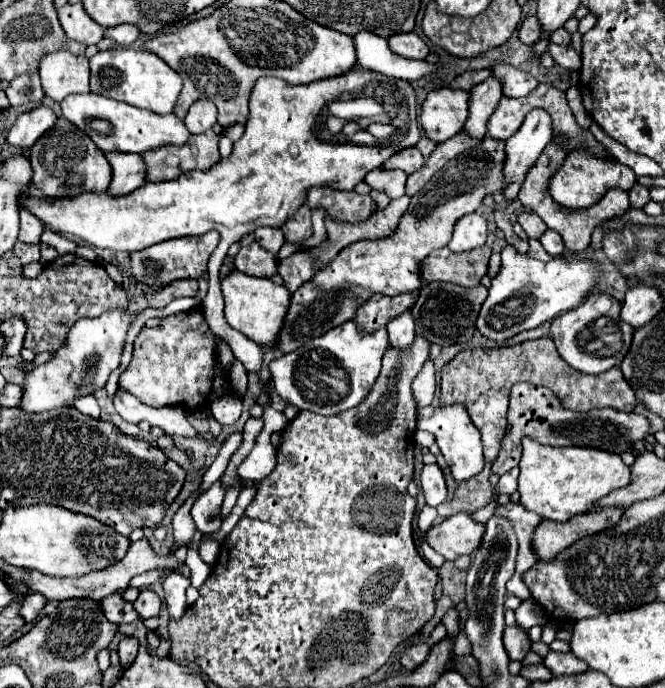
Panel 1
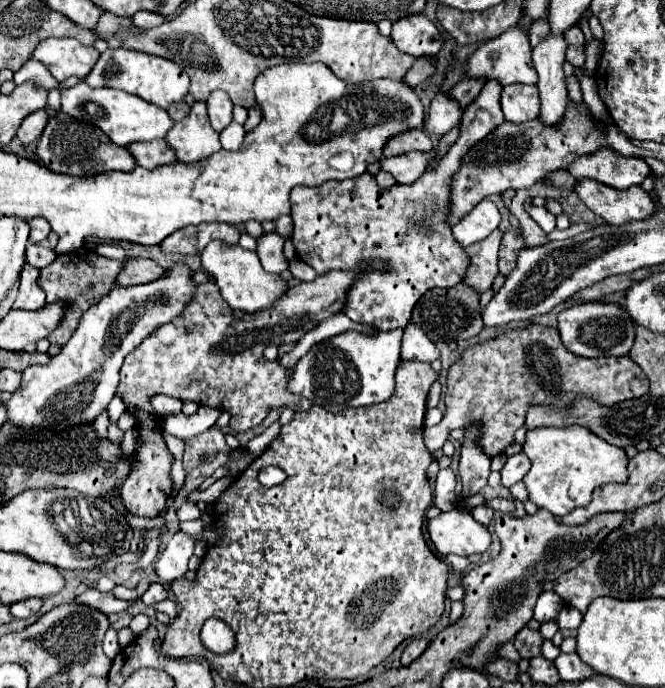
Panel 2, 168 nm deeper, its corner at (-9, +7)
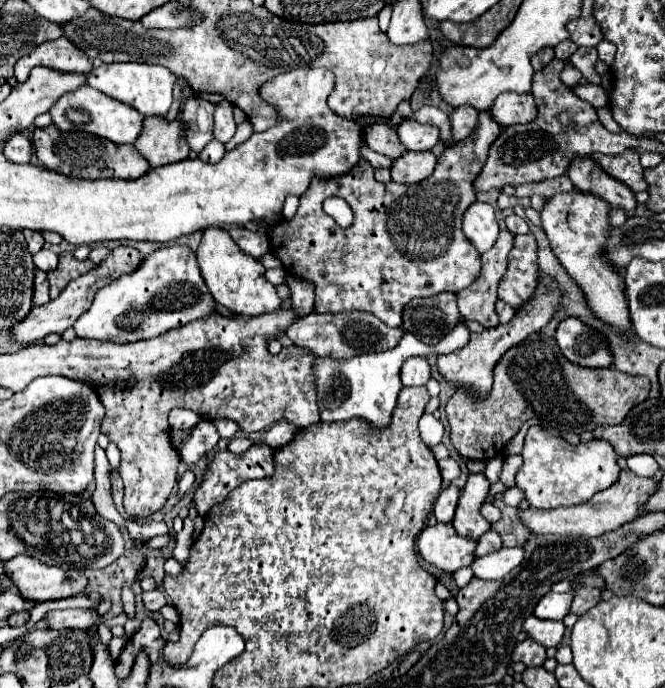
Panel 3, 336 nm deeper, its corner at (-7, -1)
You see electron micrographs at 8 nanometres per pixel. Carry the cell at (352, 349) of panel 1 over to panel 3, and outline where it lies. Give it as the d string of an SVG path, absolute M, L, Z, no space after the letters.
M459 323L457 329L447 333L435 347L421 343L417 337L405 331L401 341L393 349L387 349L381 353L363 353L351 359L333 359L331 355L317 357L313 363L313 377L315 377L315 393L317 393L321 421L347 421L353 417L361 417L379 429L383 425L389 425L391 411L395 409L397 395L401 391L399 369L403 361L413 355L429 357L431 353L453 353L465 347L465 343L469 341L469 335L471 331L463 323Z

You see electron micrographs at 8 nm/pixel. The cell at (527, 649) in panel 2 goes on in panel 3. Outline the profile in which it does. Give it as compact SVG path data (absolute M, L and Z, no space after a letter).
M531 637L521 641L513 651L513 661L521 661L527 667L539 667L539 665L543 665L545 659L547 659L545 647L541 643L537 643L535 639L531 639Z

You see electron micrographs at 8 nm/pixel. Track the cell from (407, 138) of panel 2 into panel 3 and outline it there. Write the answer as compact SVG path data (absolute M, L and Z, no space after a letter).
M371 123L365 129L363 139L365 139L365 145L369 149L373 149L375 153L387 155L391 159L397 159L403 153L407 153L407 147L401 145L401 141L397 137L397 129L393 125L387 125L387 123Z

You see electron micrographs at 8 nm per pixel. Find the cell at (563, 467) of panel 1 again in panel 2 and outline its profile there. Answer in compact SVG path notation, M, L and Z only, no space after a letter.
M537 427L527 431L523 451L531 461L529 473L523 477L529 499L539 507L563 517L591 501L595 487L627 481L627 455L623 449L603 441L587 427Z

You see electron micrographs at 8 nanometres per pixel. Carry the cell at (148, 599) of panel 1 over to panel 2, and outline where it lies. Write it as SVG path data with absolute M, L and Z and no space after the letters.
M151 583L149 589L141 595L141 599L145 605L155 605L155 603L167 599L167 589L161 583Z

